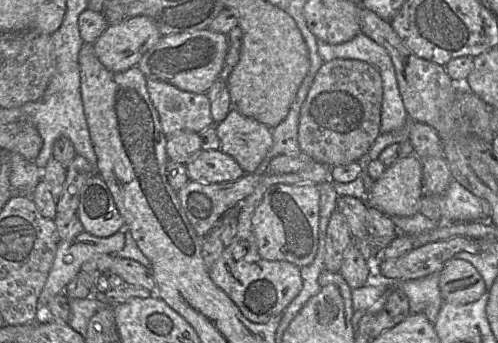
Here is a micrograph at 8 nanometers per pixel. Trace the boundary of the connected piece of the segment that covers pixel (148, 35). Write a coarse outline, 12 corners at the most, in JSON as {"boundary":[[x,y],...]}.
{"boundary":[[136,16],[109,25],[93,43],[112,72],[137,66],[159,42],[155,23]]}

